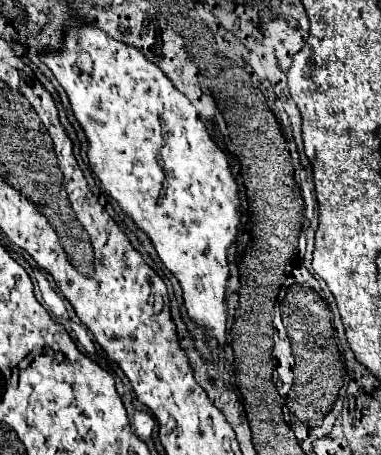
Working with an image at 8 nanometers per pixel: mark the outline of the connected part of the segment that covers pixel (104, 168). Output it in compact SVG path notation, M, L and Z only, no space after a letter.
M69 20L65 48L61 52L41 54L41 60L49 66L71 100L75 118L91 144L89 160L93 172L101 180L103 188L151 238L161 262L179 280L189 318L223 346L227 320L225 282L229 278L227 248L235 242L241 220L237 184L225 152L221 152L213 142L211 134L199 120L195 106L153 62L149 62L137 48L117 42L101 30L89 28L87 22Z

